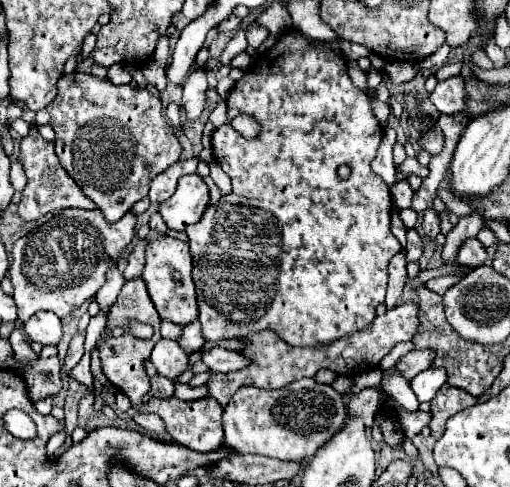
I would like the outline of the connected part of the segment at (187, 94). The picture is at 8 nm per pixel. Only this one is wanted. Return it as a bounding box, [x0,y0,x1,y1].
[182,72,208,120]

